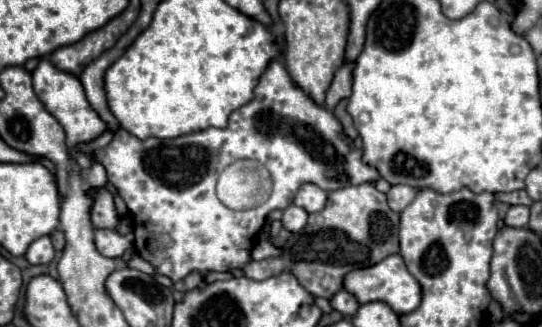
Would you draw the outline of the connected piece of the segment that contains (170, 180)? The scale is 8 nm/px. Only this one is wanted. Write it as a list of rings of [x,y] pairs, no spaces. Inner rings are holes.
[[[273,59],[267,71],[261,75],[259,85],[255,87],[255,97],[241,109],[233,111],[229,117],[229,125],[225,129],[205,129],[199,133],[175,137],[175,139],[137,139],[125,129],[119,129],[111,143],[103,149],[101,163],[107,169],[109,181],[117,187],[119,195],[127,203],[129,211],[135,215],[135,251],[147,259],[157,273],[167,275],[173,281],[181,281],[191,271],[227,271],[241,269],[251,261],[251,249],[257,241],[257,235],[267,219],[267,215],[275,209],[285,209],[293,203],[297,189],[303,183],[315,183],[325,191],[335,191],[347,185],[375,183],[379,181],[379,173],[375,167],[369,167],[361,161],[361,153],[353,153],[353,141],[345,137],[343,125],[337,117],[325,107],[313,103],[289,77],[281,59]],[[239,159],[255,159],[263,161],[267,171],[271,173],[273,191],[269,199],[257,207],[257,211],[229,211],[219,197],[215,195],[217,175]]]

